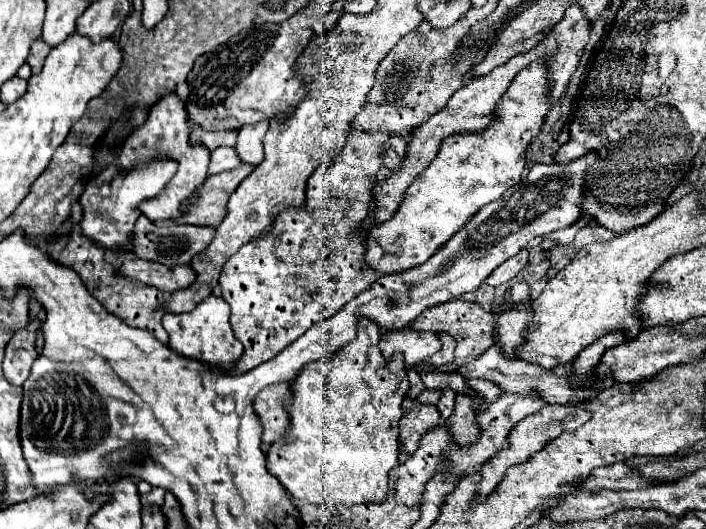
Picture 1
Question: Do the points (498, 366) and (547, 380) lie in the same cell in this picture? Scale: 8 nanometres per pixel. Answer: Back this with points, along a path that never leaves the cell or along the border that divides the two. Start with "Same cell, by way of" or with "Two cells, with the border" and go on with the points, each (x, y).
Same cell, by way of (525, 369)

